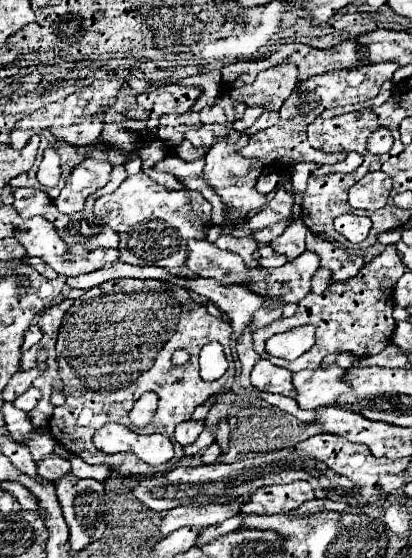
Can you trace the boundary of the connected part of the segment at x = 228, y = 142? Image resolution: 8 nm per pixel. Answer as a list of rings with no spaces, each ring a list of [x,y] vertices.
[[[227,125],[227,135],[215,139],[211,149],[207,151],[207,155],[205,155],[205,169],[203,169],[205,181],[217,191],[217,195],[227,205],[229,219],[237,219],[237,221],[241,221],[249,211],[261,209],[267,203],[265,195],[255,191],[255,181],[263,173],[263,167],[259,167],[259,161],[245,159],[245,157],[241,157],[237,153],[241,147],[247,145],[247,141],[249,141],[249,137],[245,133],[235,131],[233,125]]]

